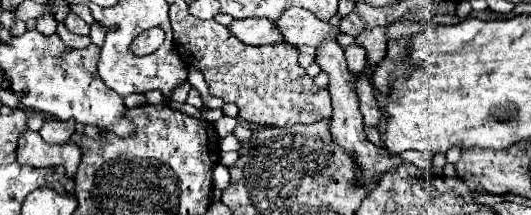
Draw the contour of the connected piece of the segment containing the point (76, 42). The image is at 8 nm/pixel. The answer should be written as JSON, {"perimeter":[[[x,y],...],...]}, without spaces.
{"perimeter":[[[64,23],[57,24],[57,32],[59,33],[59,36],[64,44],[69,47],[82,49],[91,44],[89,36],[78,36],[70,33],[68,29],[64,26]]]}

